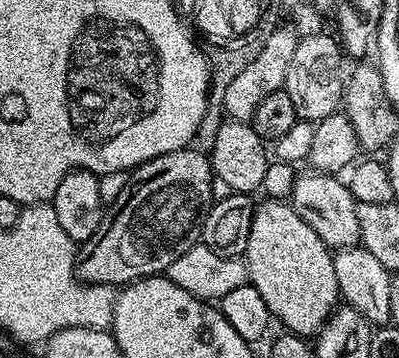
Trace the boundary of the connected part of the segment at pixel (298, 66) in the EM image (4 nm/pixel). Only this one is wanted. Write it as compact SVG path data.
M327 31L319 35L300 37L297 51L293 51L285 88L298 120L318 123L327 116L340 112L345 84L345 54L342 44L332 34L331 37Z

